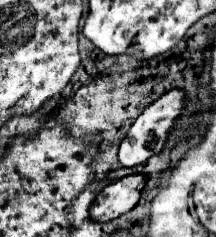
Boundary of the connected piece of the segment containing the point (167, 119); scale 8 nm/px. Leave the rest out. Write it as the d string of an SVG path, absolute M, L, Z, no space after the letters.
M178 88L162 94L154 104L150 104L138 118L136 122L132 124L128 136L124 138L124 142L120 144L120 152L118 152L118 158L120 158L120 164L126 166L126 168L132 168L132 166L138 166L142 162L146 162L150 156L154 154L160 154L164 150L164 144L166 144L166 138L168 138L168 132L174 128L174 122L182 116L182 110L186 106L186 94Z

